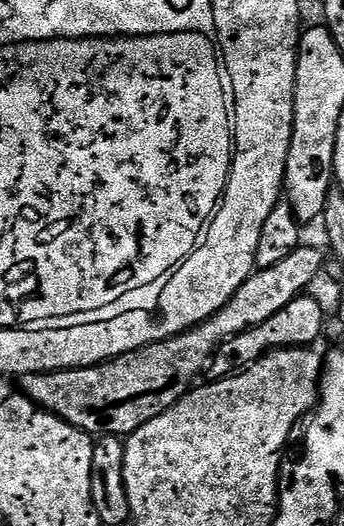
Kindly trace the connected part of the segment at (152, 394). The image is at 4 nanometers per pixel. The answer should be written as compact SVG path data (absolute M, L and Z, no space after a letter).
M305 243L301 248L291 251L291 255L287 255L287 259L283 259L283 263L275 263L275 267L257 269L234 291L233 298L219 312L213 313L200 325L186 332L178 333L176 337L168 337L166 341L156 341L150 345L144 345L130 353L113 357L110 361L102 361L100 365L82 369L56 369L50 373L22 373L19 377L20 392L32 399L39 408L54 413L59 419L71 423L76 429L81 429L87 434L128 438L130 433L143 427L143 423L151 423L151 419L155 419L155 415L163 415L163 411L170 409L183 394L194 388L195 382L198 380L196 377L204 369L206 372L213 354L217 352L217 348L223 342L259 323L267 323L267 319L271 319L271 315L275 315L275 311L283 311L283 307L287 307L287 303L302 296L308 290L305 288L317 276L322 276L327 260L326 250L322 249L316 249L315 246Z

